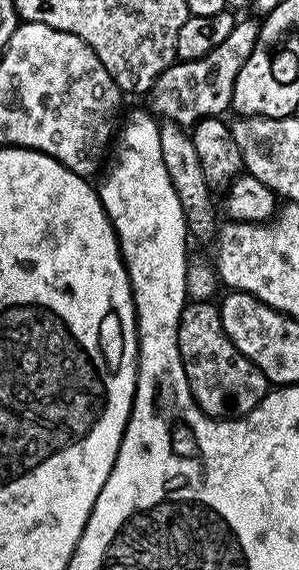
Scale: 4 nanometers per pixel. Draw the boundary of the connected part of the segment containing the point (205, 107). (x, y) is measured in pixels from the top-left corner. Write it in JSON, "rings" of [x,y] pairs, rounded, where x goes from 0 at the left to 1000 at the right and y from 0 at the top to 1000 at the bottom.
{"rings":[[[843,32],[819,39],[816,33],[793,37],[783,56],[769,56],[769,63],[756,63],[756,70],[729,77],[716,91],[632,109],[592,105],[548,121],[488,172],[505,198],[525,209],[592,214],[619,225],[652,221],[679,207],[746,202],[746,193],[759,195],[776,184],[783,140],[796,140],[796,126],[809,126],[809,112],[836,105],[836,91],[849,91],[849,77],[863,70],[870,39]]]}

